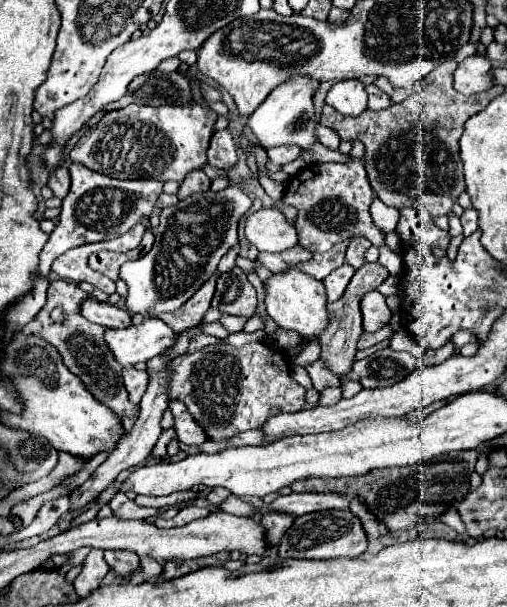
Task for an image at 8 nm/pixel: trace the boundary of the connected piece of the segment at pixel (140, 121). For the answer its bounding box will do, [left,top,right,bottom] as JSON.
[71,100,217,184]

